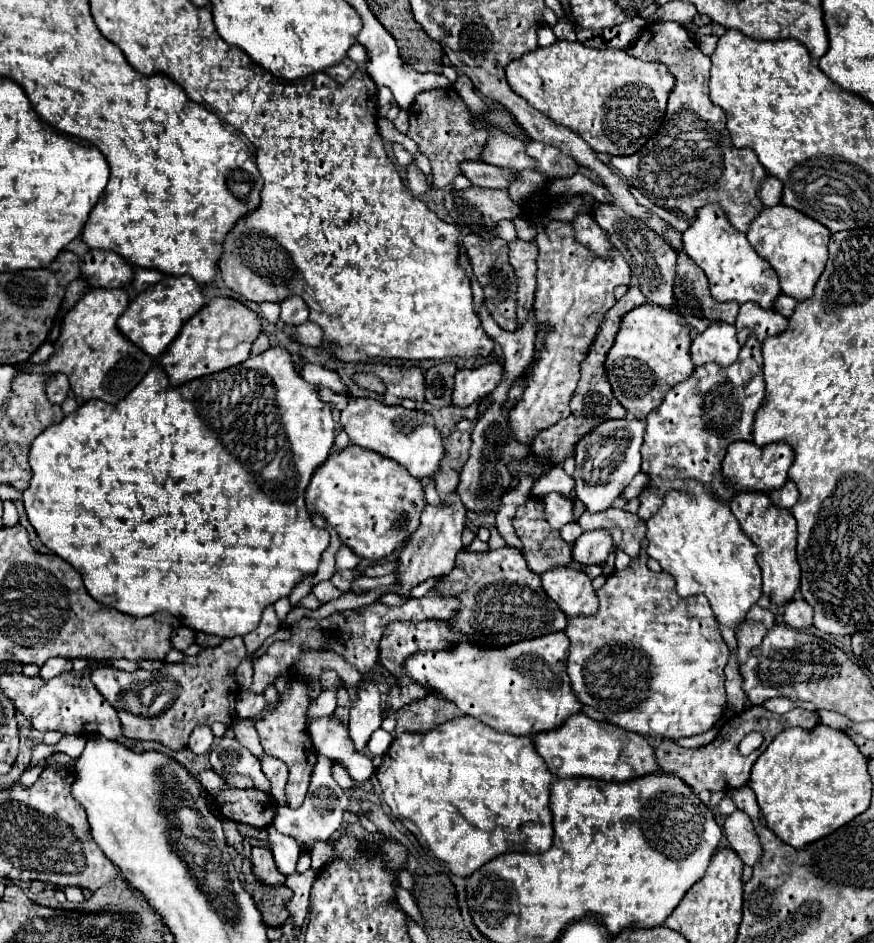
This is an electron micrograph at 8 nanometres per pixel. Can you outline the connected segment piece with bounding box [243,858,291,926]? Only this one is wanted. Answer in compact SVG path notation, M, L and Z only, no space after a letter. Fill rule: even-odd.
M245 858L243 862L243 882L245 890L253 896L259 912L267 926L281 926L285 918L285 900L291 898L287 886L265 886L251 872L251 862Z

